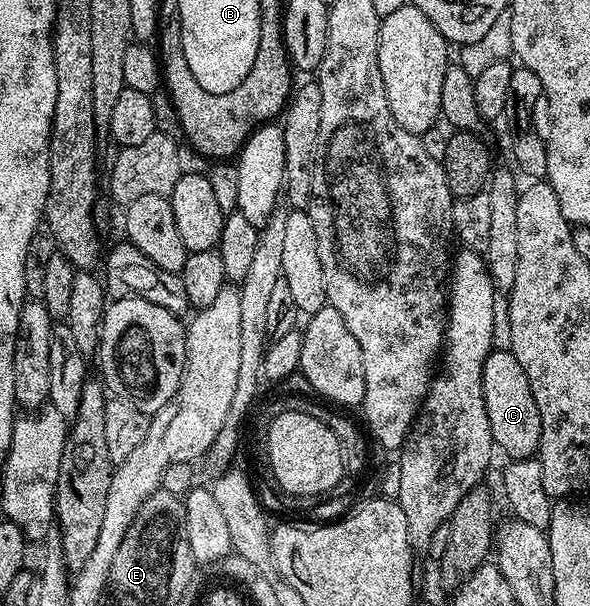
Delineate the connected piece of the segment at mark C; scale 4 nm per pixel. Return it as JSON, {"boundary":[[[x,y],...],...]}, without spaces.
{"boundary":[[[508,350],[490,351],[490,355],[482,365],[482,387],[484,388],[484,408],[488,408],[488,428],[492,428],[492,440],[499,451],[507,455],[507,459],[532,458],[537,455],[540,444],[540,408],[536,408],[536,396],[532,392],[532,384],[528,384],[528,376],[524,376],[524,368],[520,368],[520,360]]]}

